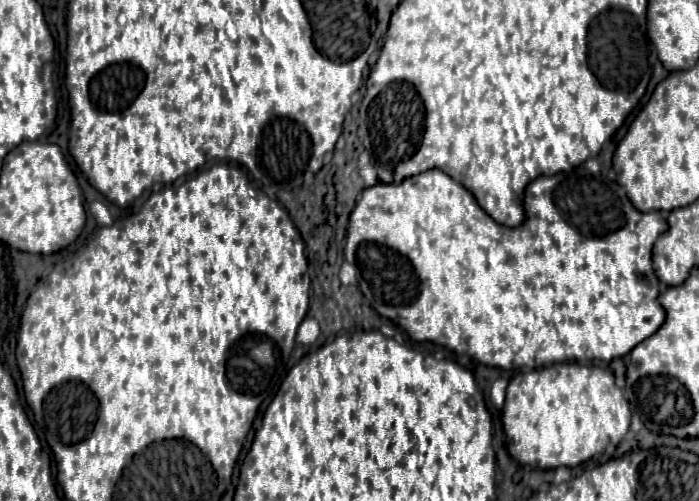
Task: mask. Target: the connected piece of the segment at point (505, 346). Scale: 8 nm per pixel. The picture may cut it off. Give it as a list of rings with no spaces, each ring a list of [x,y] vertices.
[[[578,166],[570,172],[558,172],[554,176],[538,176],[532,180],[524,190],[524,210],[526,218],[516,228],[506,228],[494,222],[474,200],[474,196],[458,182],[450,180],[442,170],[430,168],[422,174],[404,178],[400,184],[384,184],[378,182],[376,186],[364,188],[360,194],[360,200],[356,202],[348,230],[346,230],[346,244],[344,244],[344,258],[346,262],[354,264],[358,270],[358,288],[364,294],[364,298],[374,306],[374,310],[390,318],[394,324],[404,328],[408,336],[416,342],[430,340],[440,346],[446,346],[452,352],[466,354],[478,362],[484,362],[488,366],[498,366],[504,370],[528,367],[531,369],[556,362],[570,362],[570,360],[612,360],[626,356],[636,344],[652,336],[664,322],[664,310],[658,304],[658,278],[652,270],[652,246],[654,240],[660,236],[660,232],[666,230],[666,220],[660,212],[640,212],[636,210],[624,188],[618,182],[604,182],[596,176],[592,176],[586,168]]]

